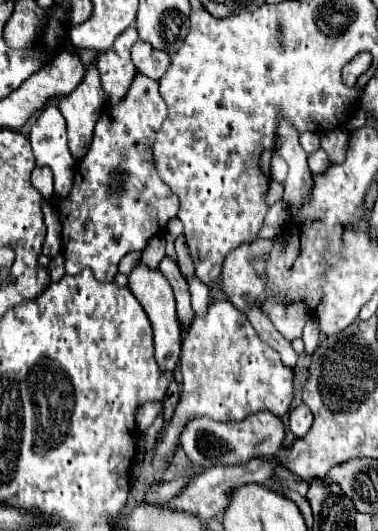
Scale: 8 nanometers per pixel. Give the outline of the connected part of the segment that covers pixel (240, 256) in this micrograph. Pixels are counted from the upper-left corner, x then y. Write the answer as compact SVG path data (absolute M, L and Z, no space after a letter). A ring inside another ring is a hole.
M268 239L242 243L234 251L230 251L230 255L224 259L218 287L232 305L246 309L264 289L266 281L254 273L252 259L264 255L264 251L268 251L270 247L272 243Z

